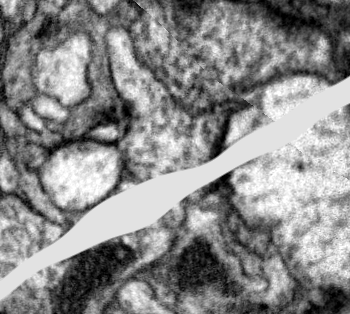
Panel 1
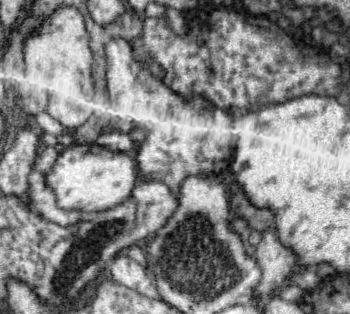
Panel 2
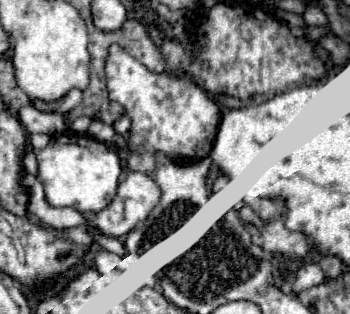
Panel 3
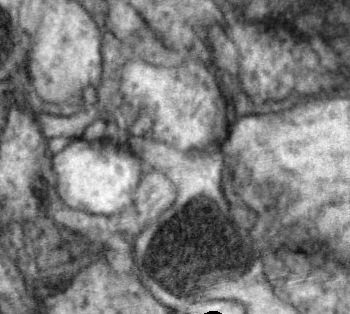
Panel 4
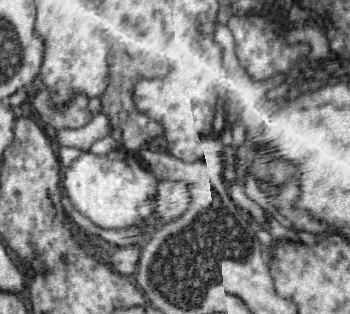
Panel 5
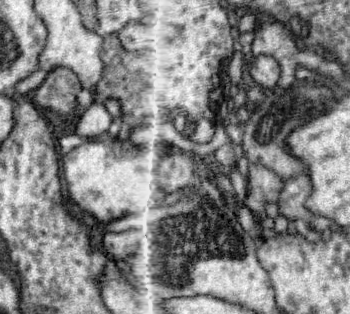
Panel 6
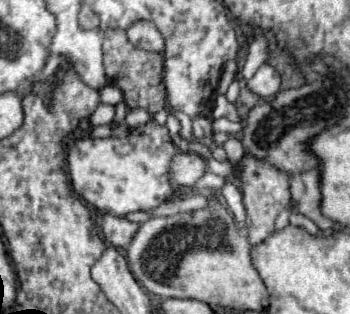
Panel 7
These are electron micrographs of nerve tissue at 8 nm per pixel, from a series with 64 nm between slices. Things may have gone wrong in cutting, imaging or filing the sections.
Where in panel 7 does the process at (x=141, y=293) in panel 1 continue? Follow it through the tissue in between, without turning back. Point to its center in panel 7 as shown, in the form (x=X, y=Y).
(x=119, y=231)

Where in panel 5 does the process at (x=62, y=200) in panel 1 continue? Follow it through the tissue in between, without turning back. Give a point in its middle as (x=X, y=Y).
(x=115, y=192)

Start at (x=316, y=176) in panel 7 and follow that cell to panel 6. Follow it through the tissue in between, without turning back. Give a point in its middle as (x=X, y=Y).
(x=293, y=203)

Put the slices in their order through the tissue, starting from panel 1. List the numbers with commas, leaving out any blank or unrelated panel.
1, 2, 3, 4, 5, 6, 7

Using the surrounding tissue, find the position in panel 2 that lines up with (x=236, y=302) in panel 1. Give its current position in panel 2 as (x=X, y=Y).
(x=224, y=293)

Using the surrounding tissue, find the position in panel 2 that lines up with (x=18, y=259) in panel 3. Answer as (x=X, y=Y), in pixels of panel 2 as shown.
(x=35, y=258)

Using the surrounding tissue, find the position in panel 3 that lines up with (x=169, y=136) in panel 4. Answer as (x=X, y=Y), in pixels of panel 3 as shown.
(x=157, y=133)

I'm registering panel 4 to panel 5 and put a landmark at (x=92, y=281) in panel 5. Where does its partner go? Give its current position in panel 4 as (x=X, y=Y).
(x=86, y=267)

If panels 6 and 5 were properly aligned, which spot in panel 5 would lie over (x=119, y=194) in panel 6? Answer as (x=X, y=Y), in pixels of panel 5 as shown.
(x=125, y=203)

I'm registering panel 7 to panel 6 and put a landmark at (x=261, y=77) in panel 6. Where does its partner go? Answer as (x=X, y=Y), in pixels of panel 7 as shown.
(x=260, y=84)

